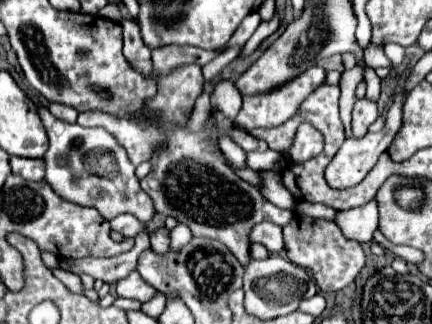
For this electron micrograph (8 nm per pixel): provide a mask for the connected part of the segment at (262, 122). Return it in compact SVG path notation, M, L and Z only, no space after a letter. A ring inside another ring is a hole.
M310 68L304 74L300 74L298 78L294 78L292 82L284 84L282 88L268 92L268 94L256 94L256 96L244 96L244 104L242 110L236 116L236 126L244 128L244 130L254 130L254 128L272 128L286 122L290 117L300 110L300 104L304 102L304 98L308 98L308 94L312 94L312 90L316 90L316 86L322 86L326 82L326 70L324 68Z

